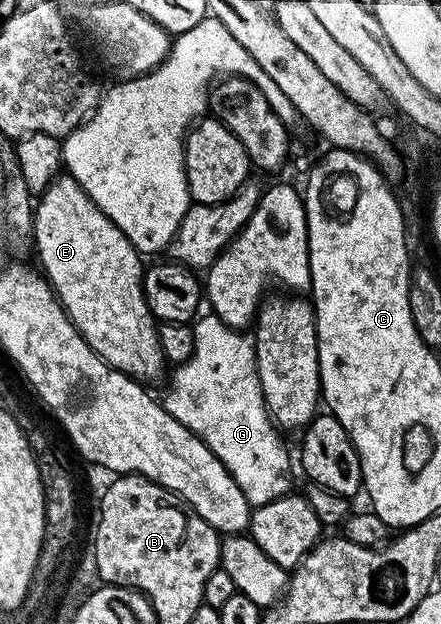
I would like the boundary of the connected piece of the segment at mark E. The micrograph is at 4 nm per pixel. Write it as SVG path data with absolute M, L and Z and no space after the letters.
M68 173L58 174L40 192L33 213L32 242L37 247L40 270L57 295L57 300L69 314L69 320L79 329L79 333L95 349L104 363L116 371L121 371L138 381L157 379L166 374L167 360L159 345L158 320L149 312L143 286L142 256L130 245L129 239L91 201L91 197L73 180Z

